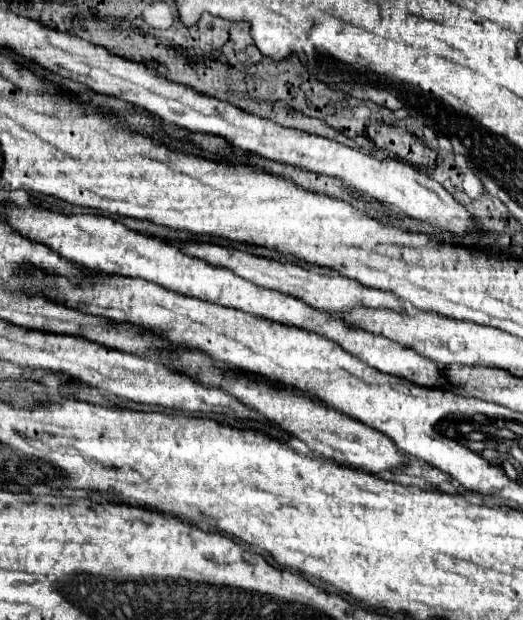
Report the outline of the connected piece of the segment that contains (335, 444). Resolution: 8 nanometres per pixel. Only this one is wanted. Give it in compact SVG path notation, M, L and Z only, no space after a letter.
M199 352L179 356L177 360L171 362L171 366L175 370L185 372L185 374L197 376L203 384L223 386L233 396L237 396L241 402L255 408L259 414L263 414L267 420L281 426L291 436L297 436L309 448L317 450L325 458L331 458L335 462L349 462L349 464L355 464L357 468L365 468L373 474L377 474L381 470L397 470L397 468L409 464L409 456L403 454L397 448L397 444L393 444L393 440L389 440L389 436L385 436L383 432L377 432L375 428L369 428L369 426L361 424L357 418L347 416L339 410L329 408L329 406L321 406L321 404L317 404L313 400L307 400L303 396L293 396L285 390L273 390L263 382L251 382L247 376L239 376L231 370L217 368L215 364L211 366L211 360L205 358Z

